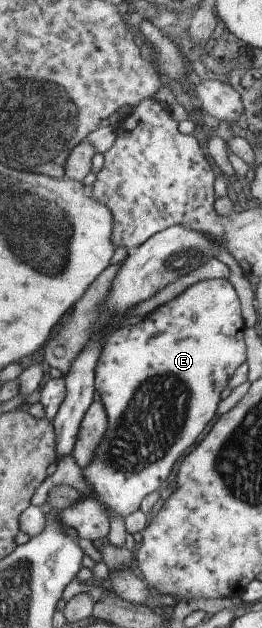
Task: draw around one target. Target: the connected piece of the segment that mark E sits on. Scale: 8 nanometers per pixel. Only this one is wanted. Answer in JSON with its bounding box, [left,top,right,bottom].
[56,278,246,541]

